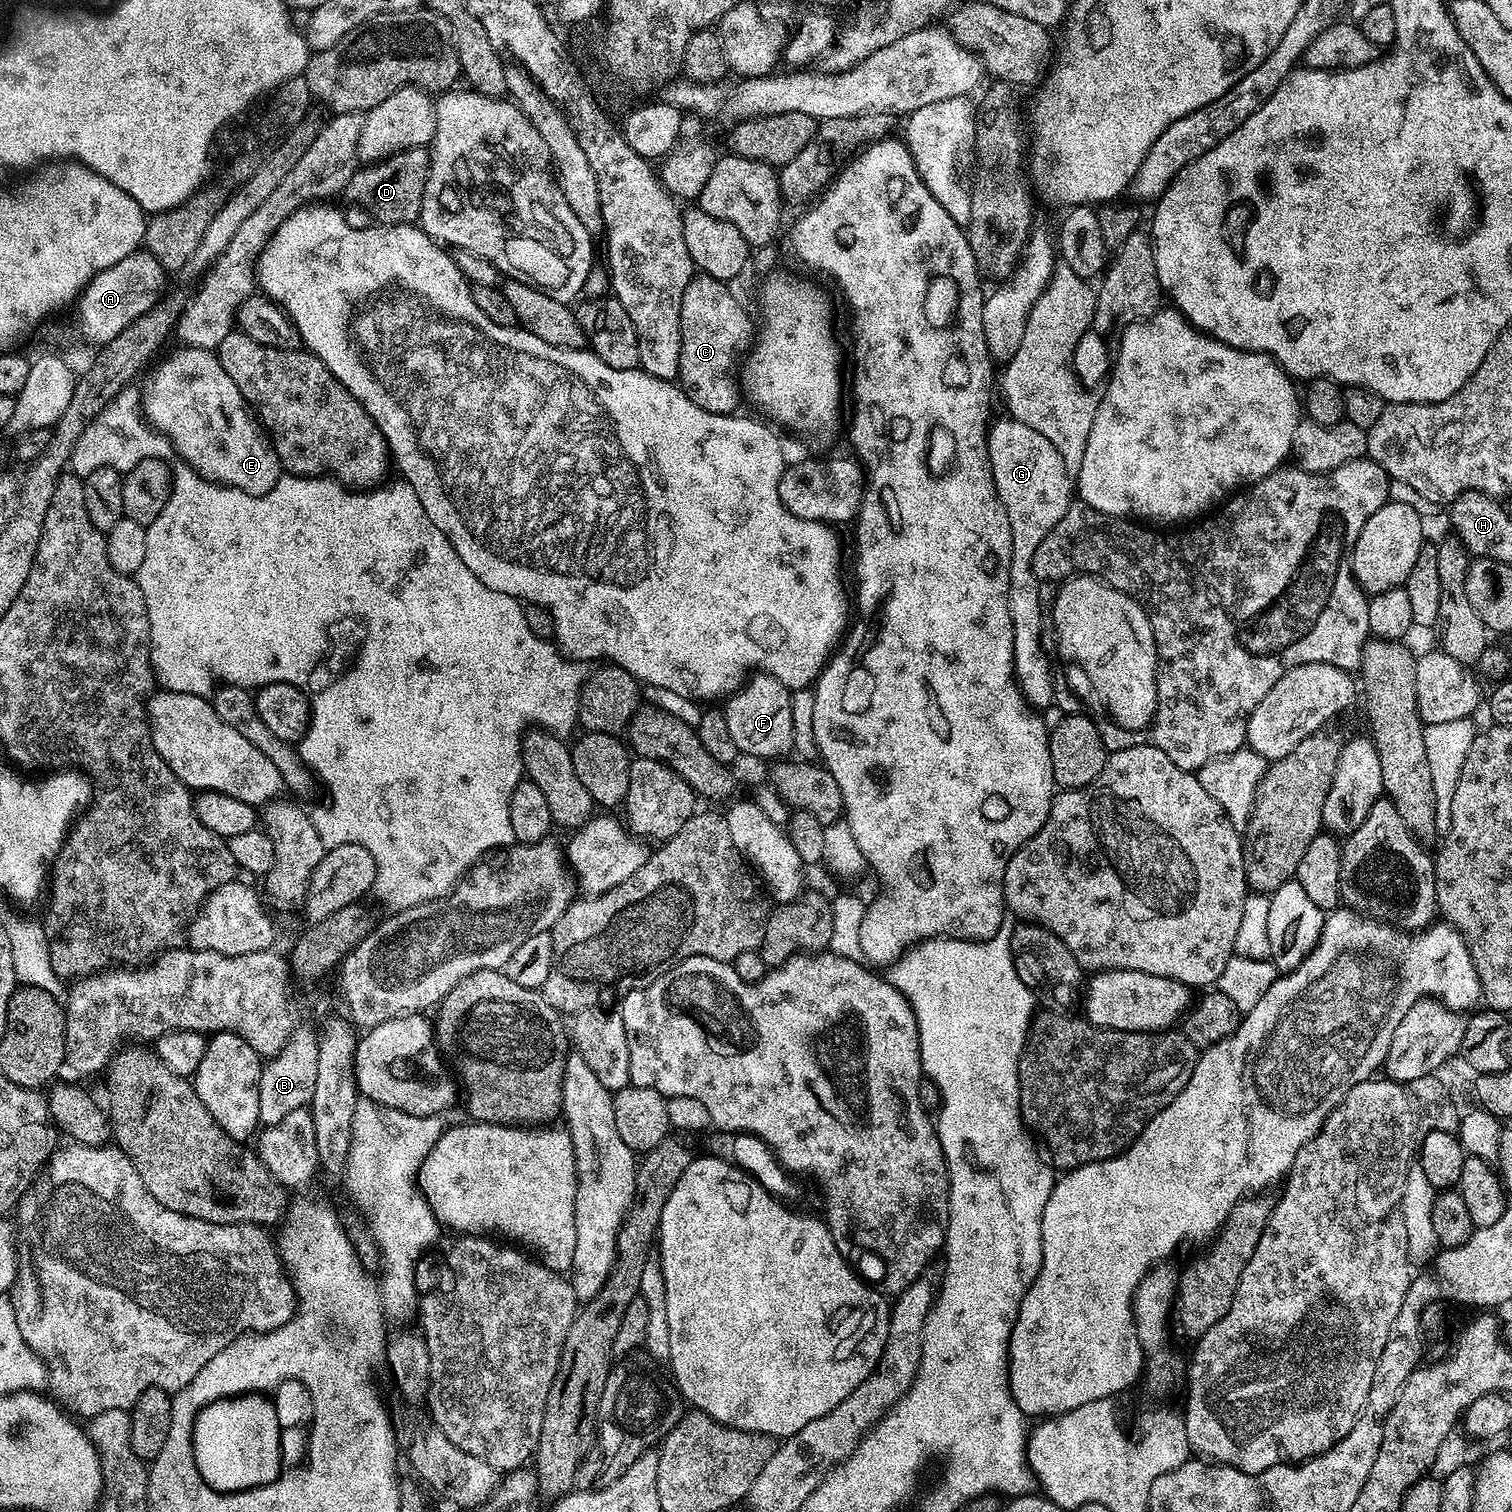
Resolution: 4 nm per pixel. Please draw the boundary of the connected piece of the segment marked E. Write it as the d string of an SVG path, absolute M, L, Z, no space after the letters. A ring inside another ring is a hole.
M187 346L177 347L177 352L172 352L152 373L149 371L148 385L143 385L142 388L142 411L144 419L152 425L156 431L161 432L164 436L168 437L168 441L172 443L175 455L179 457L183 463L189 464L192 468L196 469L198 474L202 474L208 480L213 480L215 484L225 484L231 488L242 490L251 496L261 496L269 492L275 485L277 480L282 475L280 467L280 459L278 454L272 448L272 441L267 432L264 431L263 424L260 423L255 412L248 405L248 400L242 394L242 390L238 390L238 386L234 386L234 378L230 378L230 374L226 374L226 370L222 370L222 362L219 355L215 351L206 348L190 348Z

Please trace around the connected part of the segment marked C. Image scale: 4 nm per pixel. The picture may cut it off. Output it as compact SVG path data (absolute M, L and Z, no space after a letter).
M703 274L693 275L692 281L686 286L680 311L682 350L678 384L690 399L702 406L702 410L731 416L739 409L736 407L740 400L742 404L738 361L753 347L754 324L752 328L747 310L728 288L731 287L725 281Z

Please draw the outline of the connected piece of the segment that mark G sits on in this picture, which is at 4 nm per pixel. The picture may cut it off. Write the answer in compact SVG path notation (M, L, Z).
M1003 418L988 429L988 457L998 498L1010 518L1012 557L1010 558L1010 590L1008 609L1014 626L1014 670L1020 693L1037 710L1052 708L1054 671L1040 645L1040 631L1046 628L1046 604L1040 601L1041 581L1036 578L1034 554L1038 546L1058 526L1062 514L1074 503L1074 480L1062 462L1062 454L1054 450L1038 430L1030 430L1026 422Z

